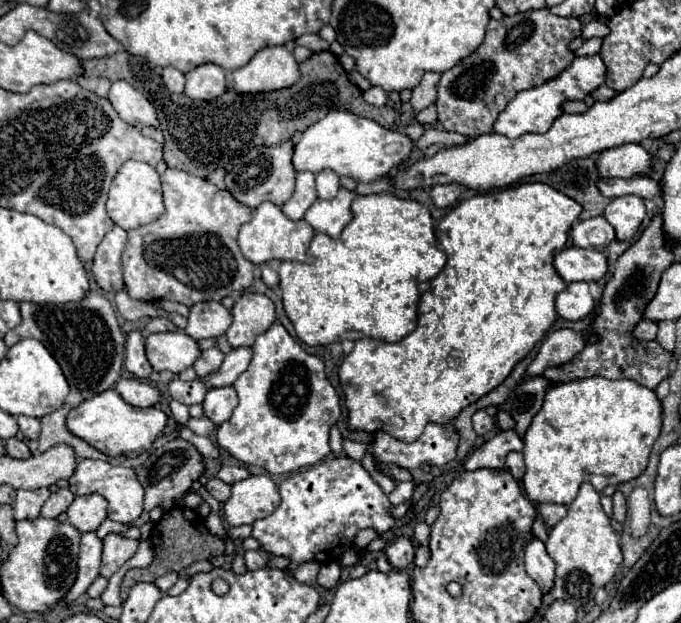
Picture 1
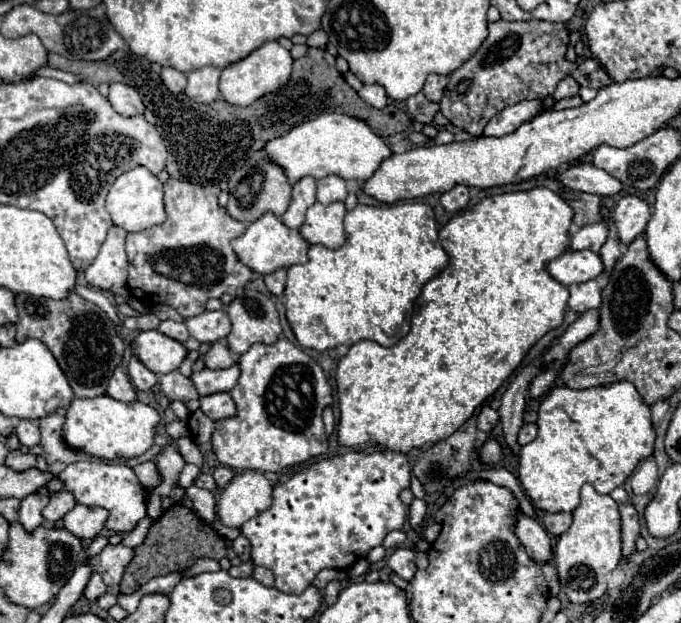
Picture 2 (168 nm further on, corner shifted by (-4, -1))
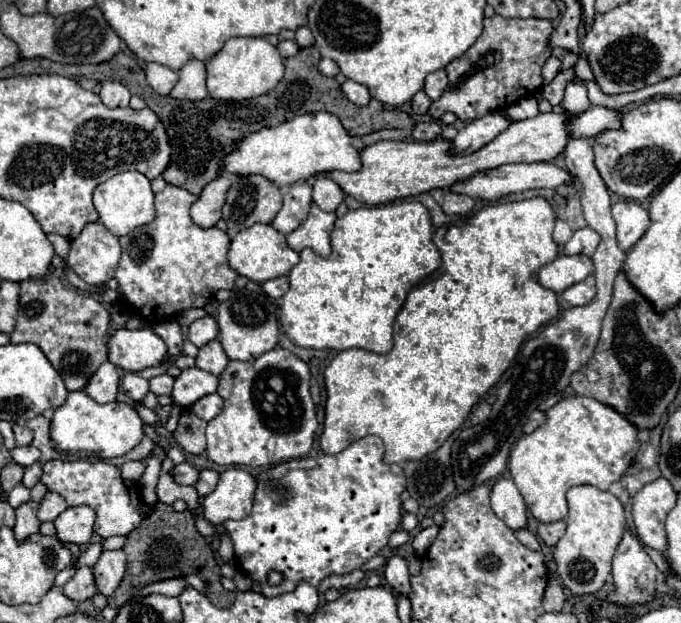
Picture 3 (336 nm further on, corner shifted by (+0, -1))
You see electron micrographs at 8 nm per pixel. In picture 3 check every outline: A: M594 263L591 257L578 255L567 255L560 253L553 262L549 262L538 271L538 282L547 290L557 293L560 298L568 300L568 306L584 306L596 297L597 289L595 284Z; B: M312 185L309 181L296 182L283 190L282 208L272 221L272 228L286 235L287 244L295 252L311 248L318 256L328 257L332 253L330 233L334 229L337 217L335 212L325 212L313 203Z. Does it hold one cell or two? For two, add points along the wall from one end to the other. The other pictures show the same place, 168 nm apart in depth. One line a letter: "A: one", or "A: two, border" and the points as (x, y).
A: two, border (592, 274), (590, 273), (580, 281), (566, 287), (558, 294)
B: two, border (313, 203), (307, 215), (286, 235)

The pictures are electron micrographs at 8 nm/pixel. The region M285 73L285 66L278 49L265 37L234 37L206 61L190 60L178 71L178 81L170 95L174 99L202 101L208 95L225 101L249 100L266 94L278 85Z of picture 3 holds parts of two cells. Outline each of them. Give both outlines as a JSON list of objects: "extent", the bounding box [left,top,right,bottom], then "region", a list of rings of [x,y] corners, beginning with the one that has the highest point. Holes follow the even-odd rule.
[{"extent":[205,37,285,101],"region":[[[234,37],[212,58],[205,61],[208,95],[225,101],[249,100],[266,94],[278,85],[285,66],[278,49],[265,37]]]},{"extent":[170,60,208,101],"region":[[[190,60],[178,71],[178,81],[170,95],[174,99],[202,101],[208,97],[205,61]]]}]

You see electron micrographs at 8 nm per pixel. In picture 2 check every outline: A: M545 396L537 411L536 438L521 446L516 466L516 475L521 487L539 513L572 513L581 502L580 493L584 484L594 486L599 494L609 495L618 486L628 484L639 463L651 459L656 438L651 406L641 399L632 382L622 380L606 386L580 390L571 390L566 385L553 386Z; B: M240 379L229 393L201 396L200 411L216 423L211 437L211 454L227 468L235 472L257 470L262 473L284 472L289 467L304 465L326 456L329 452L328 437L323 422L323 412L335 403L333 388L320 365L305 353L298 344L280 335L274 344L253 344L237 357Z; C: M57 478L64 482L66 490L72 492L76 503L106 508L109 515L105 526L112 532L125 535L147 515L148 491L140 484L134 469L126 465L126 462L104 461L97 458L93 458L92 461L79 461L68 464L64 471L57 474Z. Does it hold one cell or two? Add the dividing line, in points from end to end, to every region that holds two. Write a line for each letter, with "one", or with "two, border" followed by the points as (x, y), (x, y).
A: one
B: two, border (229, 393), (235, 404), (235, 413), (232, 417), (218, 419), (215, 422)
C: one

